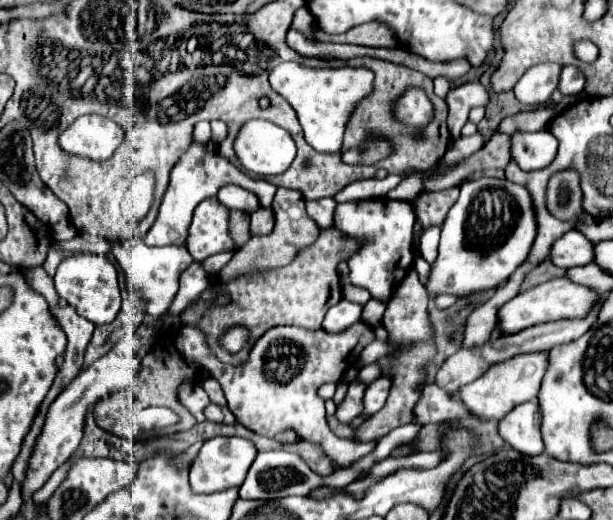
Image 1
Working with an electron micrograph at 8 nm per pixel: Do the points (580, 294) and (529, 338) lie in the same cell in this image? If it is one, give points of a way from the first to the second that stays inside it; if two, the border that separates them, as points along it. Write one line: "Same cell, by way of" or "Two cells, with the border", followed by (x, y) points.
Two cells, with the border (505, 334), (519, 333), (521, 330), (533, 327), (534, 325), (549, 324), (559, 320), (584, 320), (586, 317), (591, 316), (591, 312), (594, 311)

